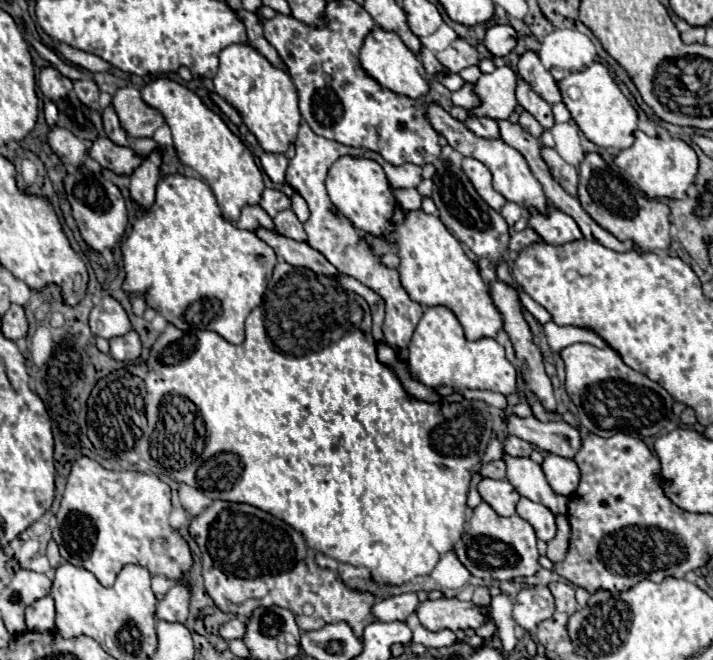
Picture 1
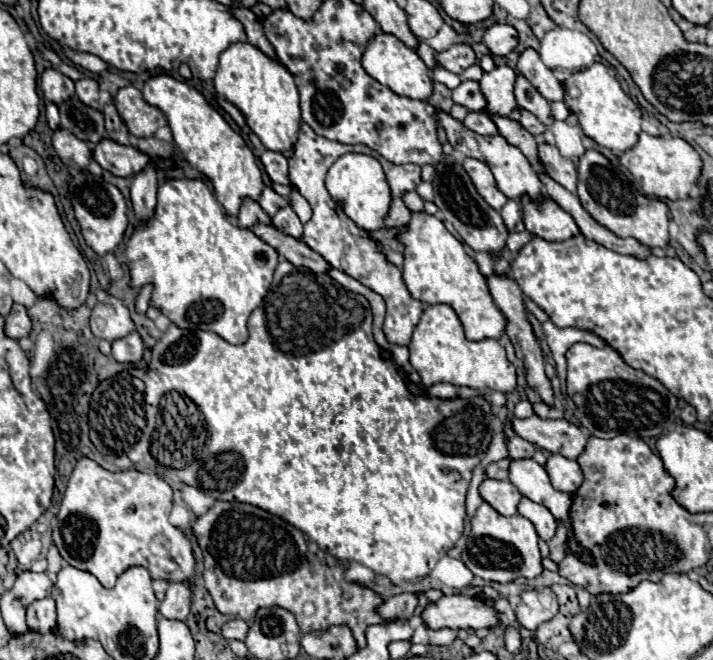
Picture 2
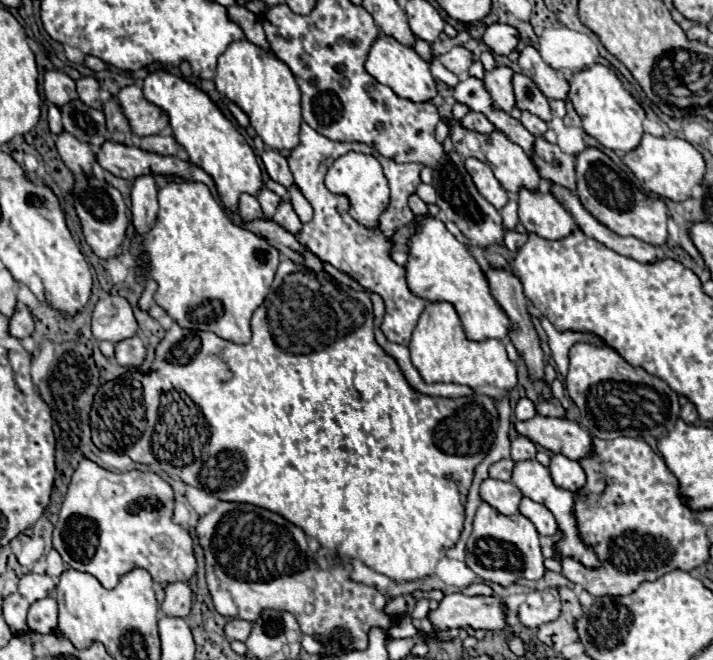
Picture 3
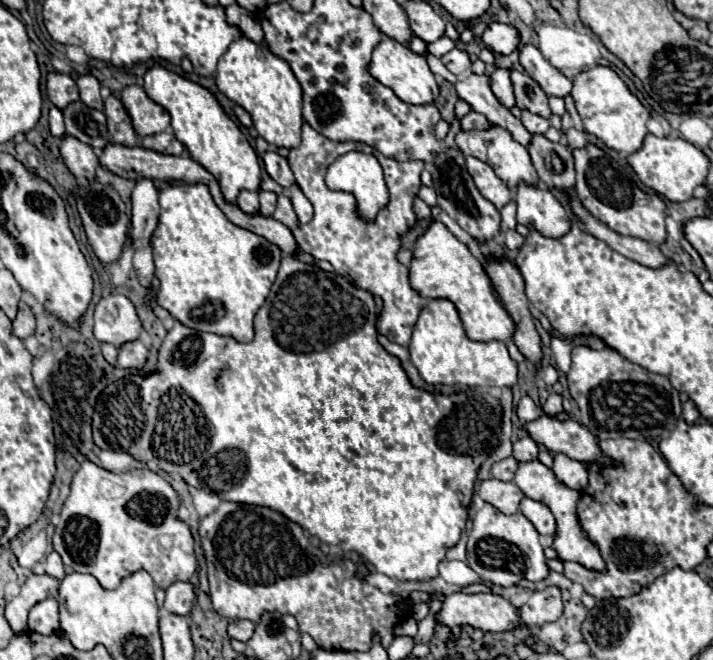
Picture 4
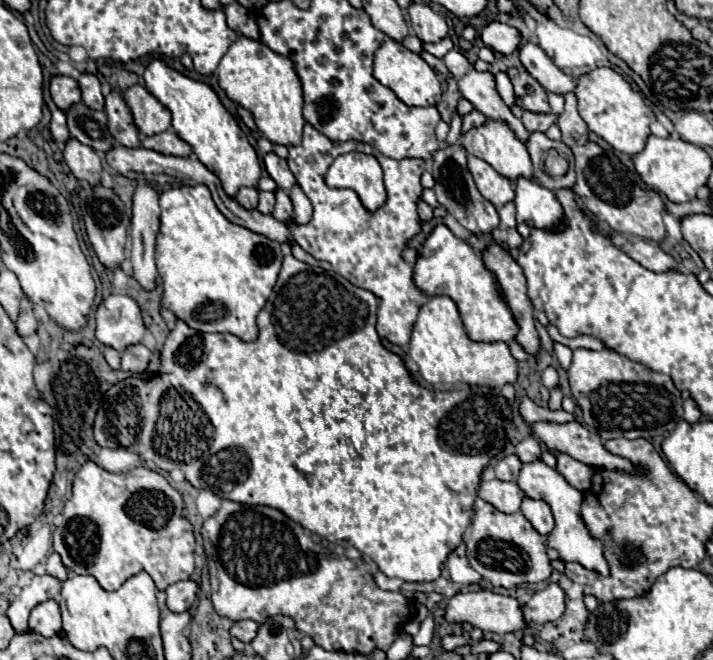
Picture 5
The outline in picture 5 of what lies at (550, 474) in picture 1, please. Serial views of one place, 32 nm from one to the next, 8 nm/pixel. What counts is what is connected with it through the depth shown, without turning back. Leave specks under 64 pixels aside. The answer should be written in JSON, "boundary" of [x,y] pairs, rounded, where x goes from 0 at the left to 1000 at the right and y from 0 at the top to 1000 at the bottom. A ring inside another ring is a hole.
{"boundary":[[[783,688],[783,691],[780,691],[780,706],[777,706],[777,712],[780,712],[799,736],[805,736],[805,739],[813,742],[813,745],[822,745],[822,742],[825,742],[825,733],[830,730],[830,706],[816,703],[816,700],[799,694],[797,688]]]}

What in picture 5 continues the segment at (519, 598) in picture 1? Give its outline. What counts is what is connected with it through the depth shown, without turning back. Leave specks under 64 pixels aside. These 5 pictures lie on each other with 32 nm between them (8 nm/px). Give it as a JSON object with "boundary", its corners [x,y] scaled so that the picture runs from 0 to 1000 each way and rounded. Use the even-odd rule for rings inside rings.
{"boundary":[[[769,885],[760,897],[752,897],[741,915],[732,918],[738,945],[760,948],[791,930],[791,894],[783,885]]]}

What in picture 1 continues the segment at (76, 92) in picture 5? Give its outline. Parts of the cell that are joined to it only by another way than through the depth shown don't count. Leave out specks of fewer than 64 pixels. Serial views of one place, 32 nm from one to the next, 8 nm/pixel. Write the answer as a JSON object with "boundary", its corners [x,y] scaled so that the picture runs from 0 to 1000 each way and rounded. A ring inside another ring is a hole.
{"boundary":[[[65,100],[56,106],[56,118],[53,118],[53,130],[59,136],[59,142],[79,155],[84,152],[84,145],[93,145],[101,136],[101,121],[95,121],[93,115],[87,115],[79,103]]]}

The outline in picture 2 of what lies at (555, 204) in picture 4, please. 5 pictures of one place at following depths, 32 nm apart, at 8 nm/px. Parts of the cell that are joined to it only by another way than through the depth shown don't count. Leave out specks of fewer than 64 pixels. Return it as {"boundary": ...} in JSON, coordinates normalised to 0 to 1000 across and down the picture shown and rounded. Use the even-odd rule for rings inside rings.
{"boundary":[[[735,300],[732,333],[738,339],[738,348],[769,367],[791,367],[811,358],[813,352],[802,327],[797,327],[797,321],[791,321],[783,309],[774,309],[769,300],[760,309],[749,309]]]}

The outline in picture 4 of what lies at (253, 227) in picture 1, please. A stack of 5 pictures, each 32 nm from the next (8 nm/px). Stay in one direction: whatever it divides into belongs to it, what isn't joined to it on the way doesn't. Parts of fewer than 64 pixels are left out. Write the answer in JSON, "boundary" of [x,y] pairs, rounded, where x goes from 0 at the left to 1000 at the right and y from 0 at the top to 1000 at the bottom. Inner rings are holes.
{"boundary":[[[337,291],[334,297],[334,315],[342,321],[342,324],[362,324],[365,321],[365,309],[362,309],[362,294],[359,291]]]}

